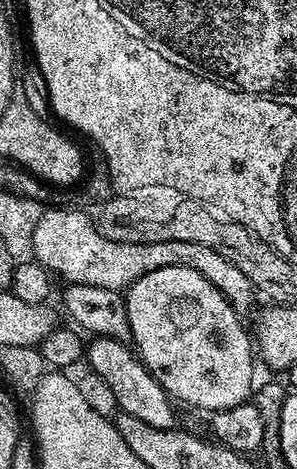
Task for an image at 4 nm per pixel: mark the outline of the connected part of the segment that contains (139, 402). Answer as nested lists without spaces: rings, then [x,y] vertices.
[[[97,336],[92,341],[87,346],[89,370],[111,386],[118,407],[146,424],[155,424],[155,428],[174,429],[178,425],[177,414],[173,411],[174,399],[170,398],[169,393],[161,386],[161,381],[145,367],[140,357],[120,338]]]

